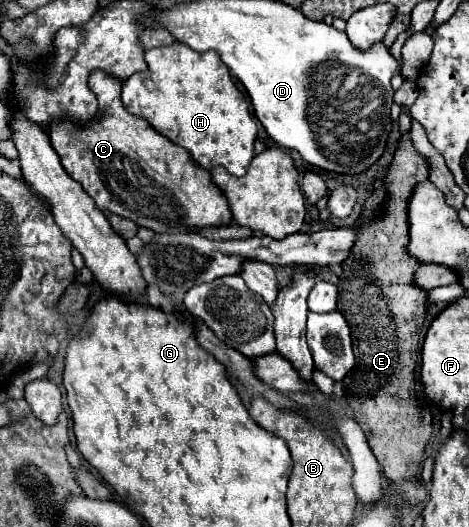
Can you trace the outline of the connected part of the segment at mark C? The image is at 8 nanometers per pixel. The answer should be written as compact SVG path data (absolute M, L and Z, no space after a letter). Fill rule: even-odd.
M97 71L89 79L91 91L99 99L99 115L91 125L81 127L71 121L59 121L49 129L49 139L57 155L61 157L61 165L77 183L81 183L83 191L91 195L99 209L113 211L121 217L135 221L139 227L153 229L155 233L195 233L197 227L211 225L229 225L231 211L227 207L227 199L213 185L209 171L201 169L191 161L187 151L151 129L143 117L135 117L121 103L121 81L115 77L107 77L103 71Z

